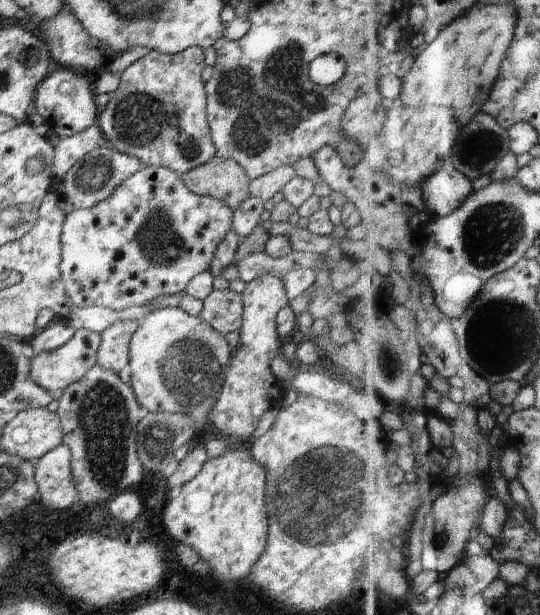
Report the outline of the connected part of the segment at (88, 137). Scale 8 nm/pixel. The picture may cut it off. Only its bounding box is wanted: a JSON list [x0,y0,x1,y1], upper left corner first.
[52,124,104,178]

